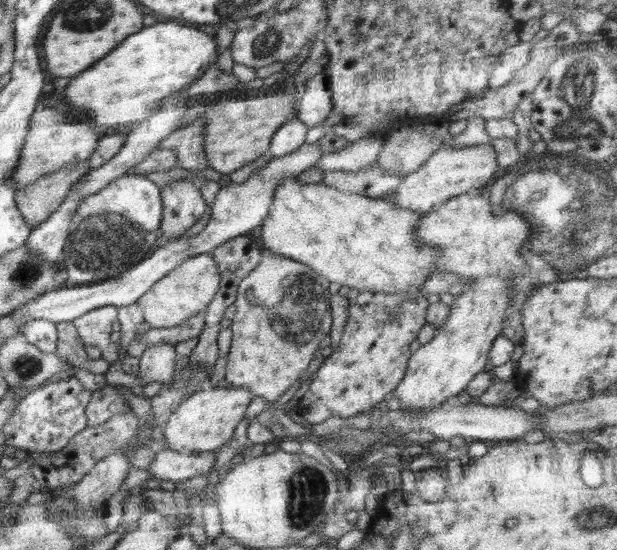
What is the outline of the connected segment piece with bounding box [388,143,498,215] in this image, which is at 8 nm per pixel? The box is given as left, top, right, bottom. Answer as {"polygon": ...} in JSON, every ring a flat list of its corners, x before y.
{"polygon":[[492,143,461,149,440,148,417,171,405,176,388,200,401,209,410,209,423,215,452,197,468,193,472,189,481,190,497,169,497,152]]}

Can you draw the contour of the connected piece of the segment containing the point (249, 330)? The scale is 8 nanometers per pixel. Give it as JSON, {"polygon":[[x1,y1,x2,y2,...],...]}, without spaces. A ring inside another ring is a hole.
{"polygon":[[266,253,262,258,261,262,240,282,239,290,238,290,238,298,234,302,236,305,236,314,234,314,234,318,232,318,232,324,230,324,230,329,232,329,232,342,230,342,230,352,228,352,228,360,226,360,226,374,225,380,232,387,240,387,241,389,248,389,253,396,262,397,265,400,268,400,270,404,274,401,278,400,284,392,290,388,296,380,300,378,301,375,304,374,308,365,310,364,310,360,314,358,314,353,319,350,319,344,327,334,330,333,332,328,332,314,331,314,331,294,329,292,330,282,310,268,310,266,304,265,300,262,297,262,294,259,284,257,282,255,274,256,273,254]]}

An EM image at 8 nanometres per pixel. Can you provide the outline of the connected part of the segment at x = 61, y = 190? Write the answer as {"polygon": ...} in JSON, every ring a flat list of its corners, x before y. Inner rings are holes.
{"polygon":[[89,159,79,165,64,165,31,185,16,189,15,201,27,225,32,228,44,222,62,204,71,187,90,168]]}

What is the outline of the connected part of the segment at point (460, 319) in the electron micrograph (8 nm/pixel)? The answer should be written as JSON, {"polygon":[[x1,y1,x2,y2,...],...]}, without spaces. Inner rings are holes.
{"polygon":[[488,276,468,279,464,285,462,294,455,296,450,316,440,326,438,334,408,359,405,375,394,390,394,398,400,400,400,410,436,410,444,402,455,401,476,374,489,369,489,353,494,341,503,335,510,305,508,282,498,276]]}

